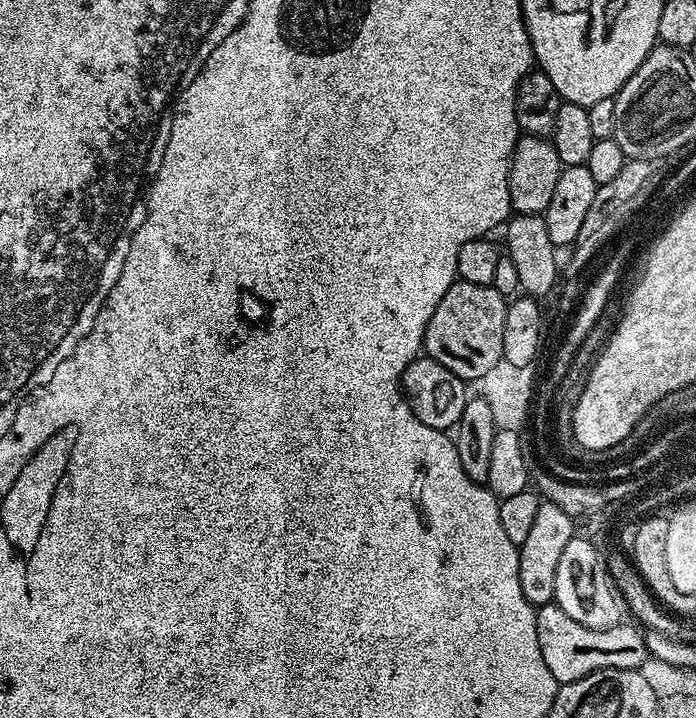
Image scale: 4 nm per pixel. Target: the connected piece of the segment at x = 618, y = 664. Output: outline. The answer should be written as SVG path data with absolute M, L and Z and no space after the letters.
M555 602L541 604L536 608L536 625L538 626L538 646L542 646L542 662L546 662L550 674L554 674L557 685L569 684L578 678L586 678L586 674L597 672L603 668L635 668L639 670L644 660L649 658L645 633L639 627L631 628L628 622L622 622L606 630L594 630L590 626L582 626L582 622L574 622L566 610L562 610Z

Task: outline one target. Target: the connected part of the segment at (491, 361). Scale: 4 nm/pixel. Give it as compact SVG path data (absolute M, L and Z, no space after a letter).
M462 279L452 283L435 307L423 336L423 353L465 382L481 381L503 354L507 299L491 284L472 284Z

